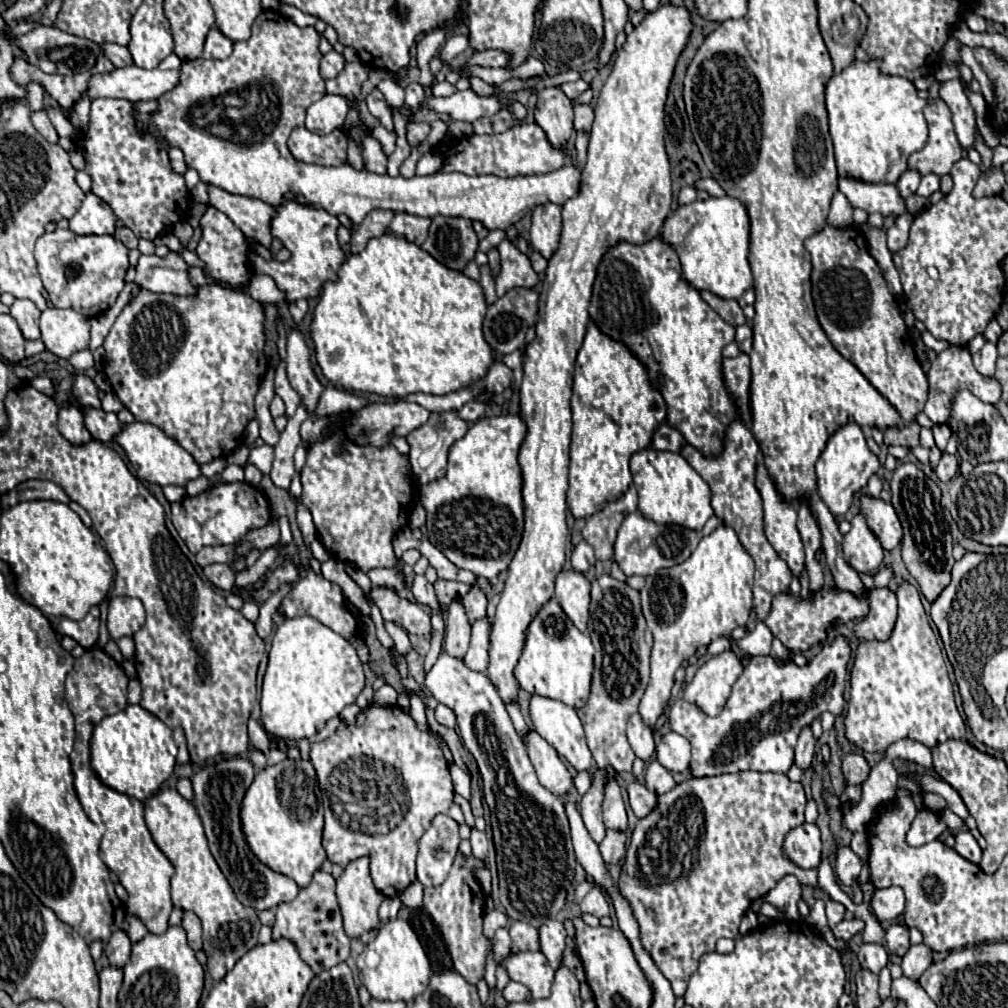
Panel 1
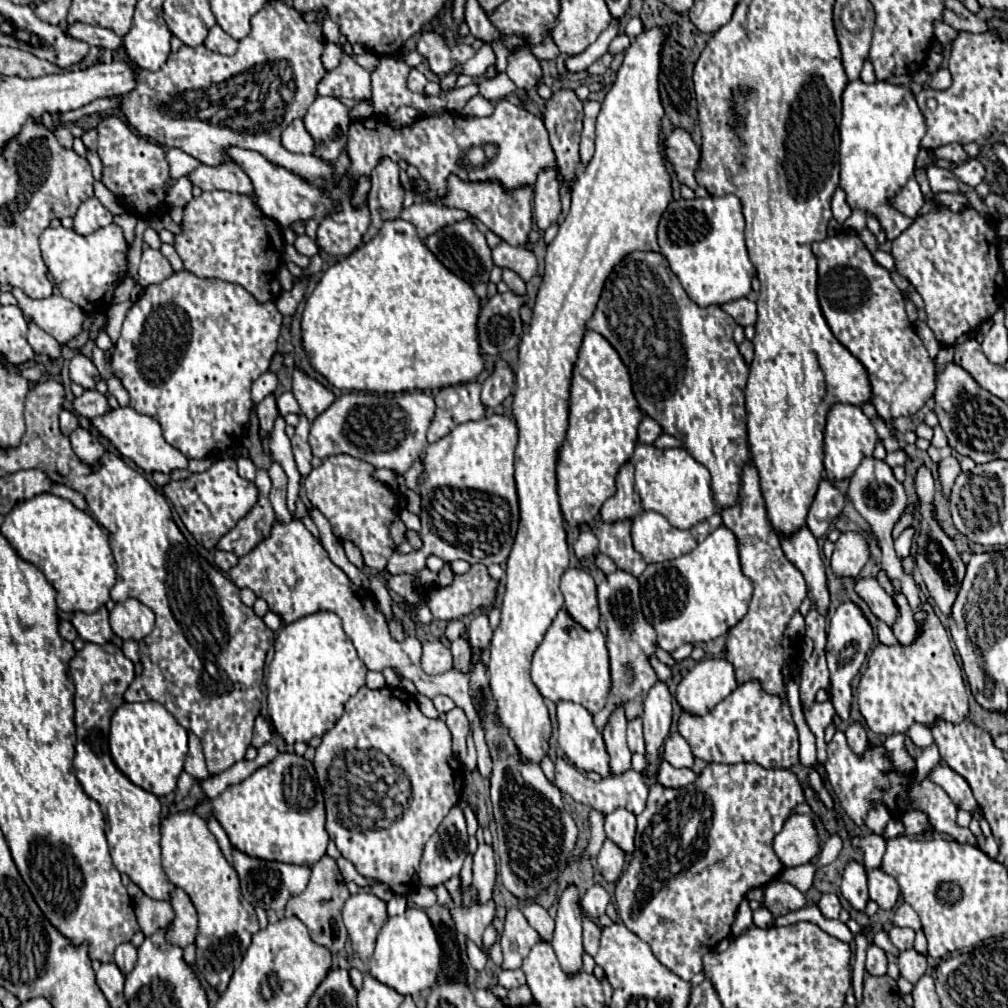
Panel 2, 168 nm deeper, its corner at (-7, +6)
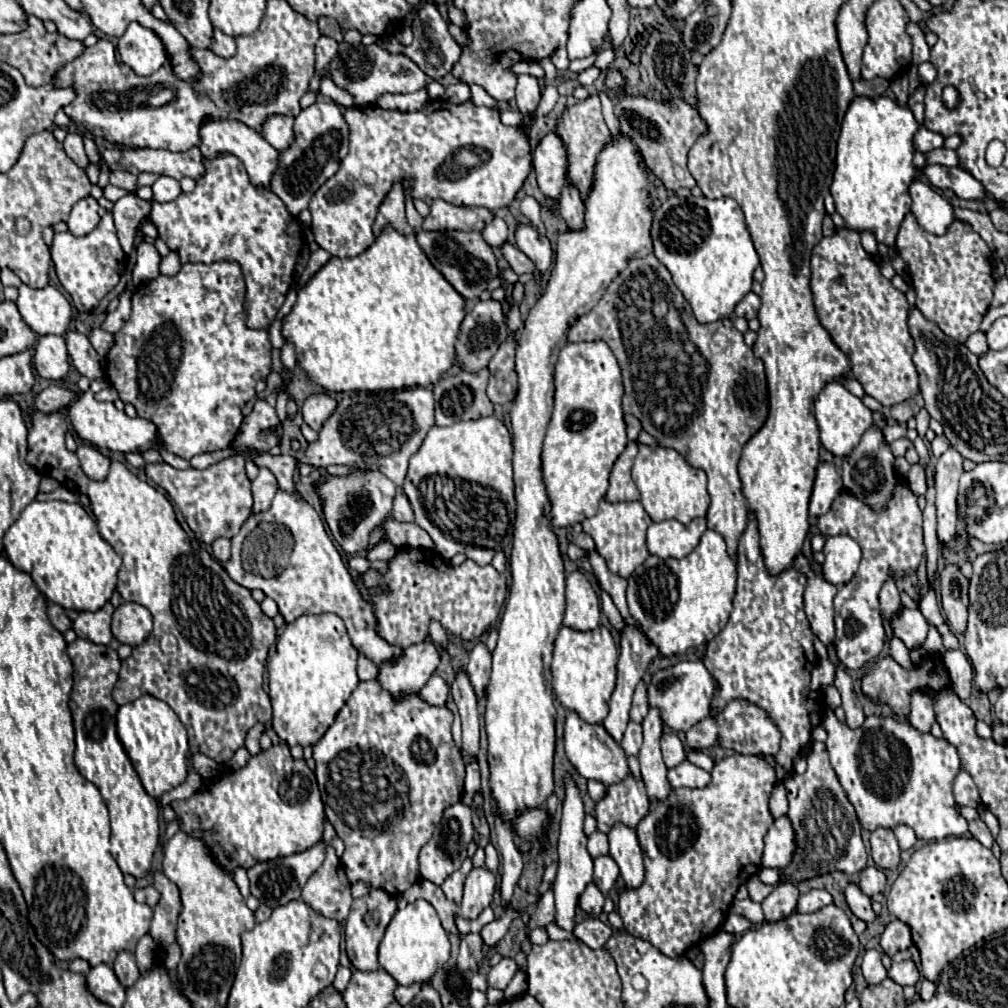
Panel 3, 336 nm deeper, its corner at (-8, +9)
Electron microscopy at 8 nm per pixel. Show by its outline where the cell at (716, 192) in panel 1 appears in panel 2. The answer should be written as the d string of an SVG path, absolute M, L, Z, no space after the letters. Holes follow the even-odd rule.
M674 127L670 135L662 139L662 147L664 147L664 157L672 163L678 181L688 185L690 189L696 189L698 183L694 179L694 171L696 171L700 153L692 135L682 127Z

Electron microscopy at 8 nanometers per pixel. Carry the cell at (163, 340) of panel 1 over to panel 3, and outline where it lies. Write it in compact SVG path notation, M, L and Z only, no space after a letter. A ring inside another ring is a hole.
M213 262L213 264L185 264L179 274L175 276L157 276L145 286L139 286L133 292L133 308L131 318L123 324L123 328L115 334L115 344L107 352L107 378L119 392L119 398L123 402L131 402L137 408L137 416L149 418L157 424L159 438L163 440L165 448L185 460L191 460L195 454L201 452L215 452L233 442L233 436L237 436L237 428L243 422L243 406L255 396L255 384L263 380L271 372L271 342L269 332L263 328L249 328L245 324L245 282L241 268L231 262Z

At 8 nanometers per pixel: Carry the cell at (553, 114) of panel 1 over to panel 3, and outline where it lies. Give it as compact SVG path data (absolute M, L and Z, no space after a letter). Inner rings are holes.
M565 184L563 192L561 192L561 200L559 200L559 212L565 218L569 228L581 228L583 226L585 204L583 204L575 184Z

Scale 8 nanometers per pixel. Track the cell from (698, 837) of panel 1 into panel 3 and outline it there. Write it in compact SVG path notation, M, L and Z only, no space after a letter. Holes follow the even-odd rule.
M733 754L715 762L711 782L705 788L677 788L665 800L651 802L647 816L637 824L637 838L643 850L645 880L639 888L625 888L619 894L617 912L623 928L661 950L669 958L683 956L699 940L721 930L725 912L733 902L739 886L757 872L761 864L763 838L773 824L769 798L779 782L775 768L761 756Z

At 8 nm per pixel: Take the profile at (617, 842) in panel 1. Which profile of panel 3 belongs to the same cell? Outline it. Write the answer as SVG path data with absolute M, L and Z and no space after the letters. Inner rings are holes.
M605 854L605 856L599 856L593 860L595 864L595 874L593 874L593 882L597 884L597 888L607 896L607 892L615 886L617 878L619 878L619 868L617 868L617 862Z

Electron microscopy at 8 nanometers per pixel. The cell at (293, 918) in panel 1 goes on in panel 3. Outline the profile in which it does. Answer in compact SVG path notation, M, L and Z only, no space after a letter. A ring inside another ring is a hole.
M325 846L325 860L321 868L307 880L301 900L315 912L321 912L321 916L337 920L339 924L345 922L353 902L351 882L347 880L345 868L331 846Z

